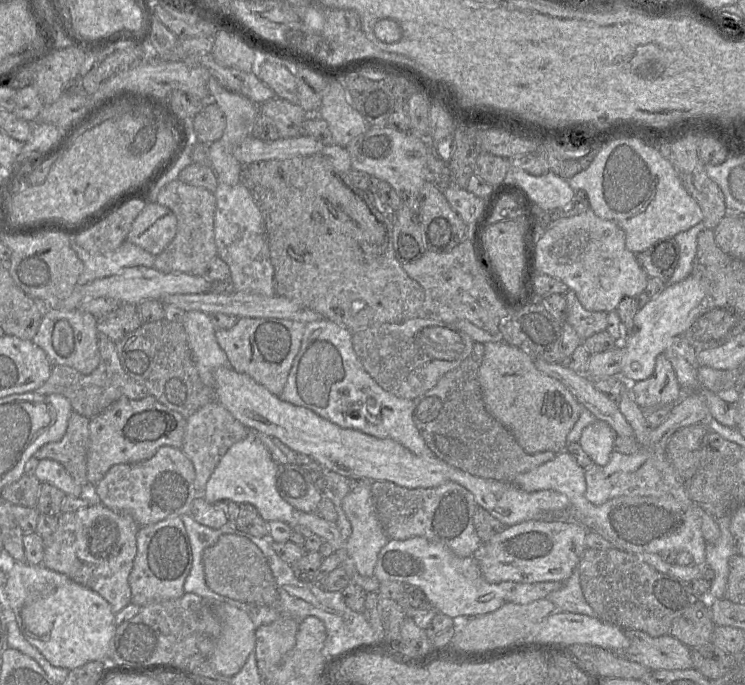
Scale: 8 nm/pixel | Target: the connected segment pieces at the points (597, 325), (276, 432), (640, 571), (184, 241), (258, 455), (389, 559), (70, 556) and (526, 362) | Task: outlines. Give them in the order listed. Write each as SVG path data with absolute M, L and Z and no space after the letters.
M568 290L564 297L567 304L567 323L571 325L581 340L584 341L592 335L606 330L607 312L586 310L572 290Z
M219 367L214 371L214 390L217 401L250 432L278 439L297 454L312 457L324 471L334 471L348 478L390 481L408 489L433 488L451 480L454 467L437 457L420 458L394 440L341 428L308 408L281 400L232 367Z
M587 548L578 567L583 596L597 613L597 618L624 630L639 630L652 637L669 634L673 620L699 600L692 592L690 581L682 581L674 576L663 574L640 560L637 555L618 548L609 550Z
M175 179L167 183L157 196L157 203L169 208L177 218L173 240L155 257L154 268L165 273L182 272L202 275L208 263L218 256L214 237L216 198L209 190Z
M249 433L249 436L245 439L233 444L221 458L207 481L204 499L210 504L222 500L230 500L238 504L251 504L257 508L266 522L282 521L289 524L291 528L296 525L306 526L323 541L329 542L333 546L334 553L340 555L342 559L340 566L352 578L358 571L353 560L346 553L347 539L342 537L336 524L326 521L315 513L302 512L291 506L280 496L276 486L278 465L278 462L263 443L256 436Z
M424 537L390 539L378 554L374 576L379 582L398 581L419 588L436 613L452 619L458 616L482 616L494 612L505 603L529 604L546 598L549 593L564 585L563 582L555 581L531 584L512 581L489 583L483 578L475 556L460 558L444 545Z
M101 503L75 512L61 513L58 516L56 530L47 538L42 538L44 546L42 565L98 593L116 614L131 603L128 579L137 553L136 536L139 528L131 516L114 512Z
M503 341L484 343L478 381L487 412L510 431L526 453L565 450L566 437L583 406L560 381L540 372L525 348Z

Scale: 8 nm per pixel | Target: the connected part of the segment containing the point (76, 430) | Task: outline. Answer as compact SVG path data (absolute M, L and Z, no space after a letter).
M72 411L64 436L40 447L33 457L59 462L77 484L84 486L88 483L89 422L87 417Z

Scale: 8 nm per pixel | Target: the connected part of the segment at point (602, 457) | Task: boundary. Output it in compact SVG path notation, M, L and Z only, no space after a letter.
M597 419L583 429L579 444L594 464L605 466L613 452L616 436L608 423Z

